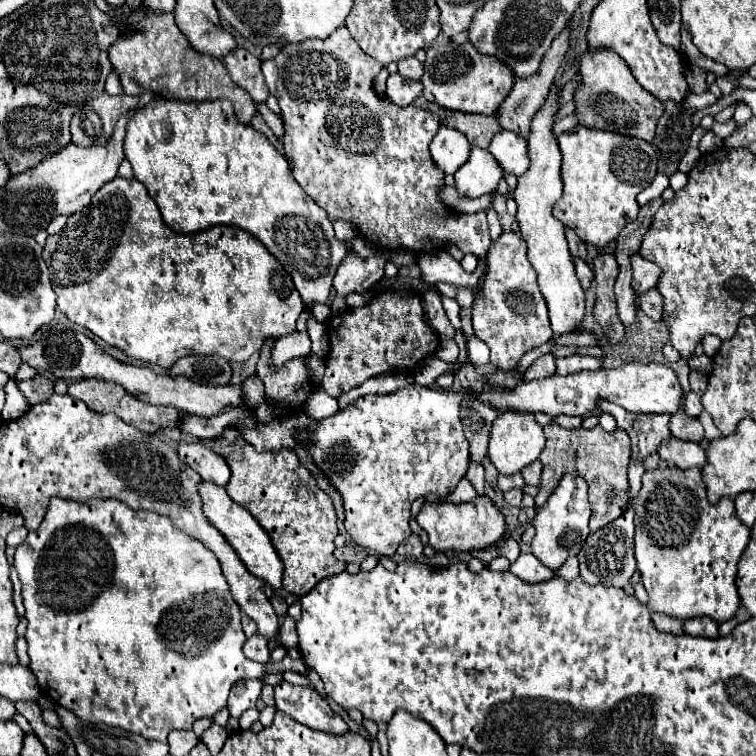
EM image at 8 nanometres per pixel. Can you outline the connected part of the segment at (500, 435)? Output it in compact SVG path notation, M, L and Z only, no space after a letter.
M505 411L505 413L499 413L497 419L493 421L491 441L489 441L489 459L497 467L499 473L503 475L519 473L525 465L533 463L539 457L543 447L545 447L545 435L533 415Z

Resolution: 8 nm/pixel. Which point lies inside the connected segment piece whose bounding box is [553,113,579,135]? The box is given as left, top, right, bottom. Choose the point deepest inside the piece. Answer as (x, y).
(567, 123)

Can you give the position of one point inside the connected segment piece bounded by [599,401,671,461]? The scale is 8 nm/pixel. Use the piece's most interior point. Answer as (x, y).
(646, 431)

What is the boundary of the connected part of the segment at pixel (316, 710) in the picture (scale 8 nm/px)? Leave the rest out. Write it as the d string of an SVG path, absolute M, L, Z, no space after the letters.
M281 681L275 685L275 707L309 729L331 735L343 735L349 731L343 717L333 713L329 703L311 687L297 687Z

